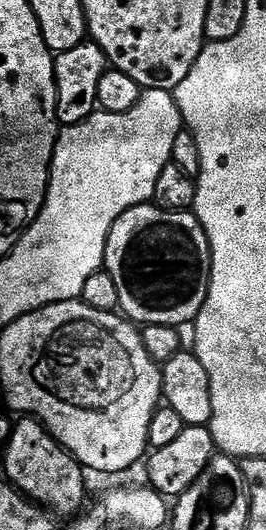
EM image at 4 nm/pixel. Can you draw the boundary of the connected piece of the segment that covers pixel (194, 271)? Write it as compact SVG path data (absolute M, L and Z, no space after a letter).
M153 202L140 204L138 207L128 209L112 225L112 229L108 233L108 241L106 242L104 270L110 274L112 281L116 281L116 293L120 293L118 305L121 314L125 318L138 325L168 325L169 327L181 328L183 326L182 323L186 323L186 325L193 324L194 320L198 318L204 301L208 297L208 289L210 288L210 242L193 210L169 211L155 205Z

